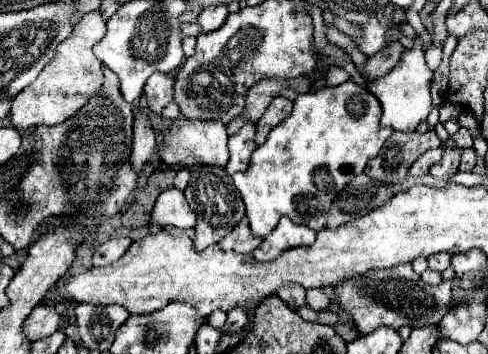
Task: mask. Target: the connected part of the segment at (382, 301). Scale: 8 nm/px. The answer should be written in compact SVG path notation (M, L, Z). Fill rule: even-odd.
M400 264L398 268L372 270L368 276L344 280L344 284L338 284L334 290L340 298L340 306L352 314L356 328L362 334L368 334L382 326L394 330L400 330L402 326L438 326L438 322L444 318L444 312L452 308L452 288L464 288L464 292L472 292L472 276L460 276L460 280L452 278L438 286L430 286L422 282L410 264Z

